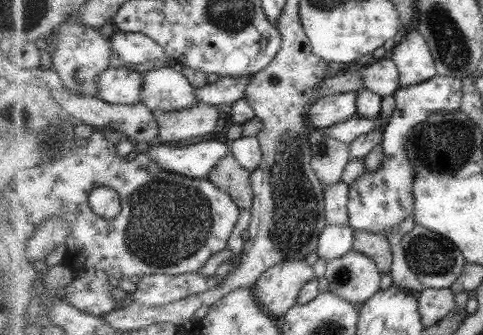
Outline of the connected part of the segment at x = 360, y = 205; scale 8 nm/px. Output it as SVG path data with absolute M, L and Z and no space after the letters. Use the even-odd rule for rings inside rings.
M437 76L428 82L408 88L400 88L394 94L396 109L384 128L385 139L382 150L385 152L383 165L377 171L367 170L352 186L349 192L349 223L357 230L367 230L375 234L391 234L393 228L415 214L413 163L407 153L407 136L413 128L427 121L439 112L453 113L461 110L464 102L464 83L461 79Z

